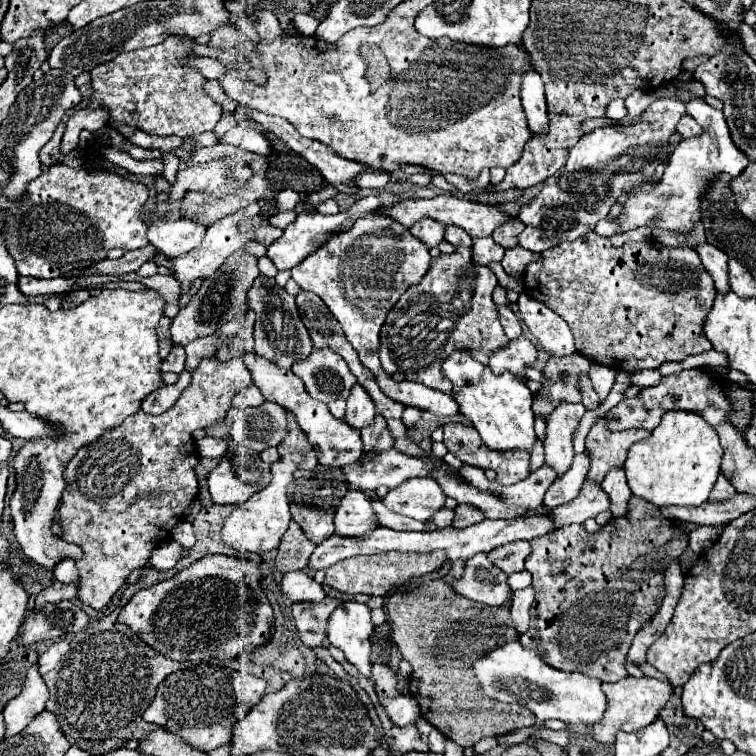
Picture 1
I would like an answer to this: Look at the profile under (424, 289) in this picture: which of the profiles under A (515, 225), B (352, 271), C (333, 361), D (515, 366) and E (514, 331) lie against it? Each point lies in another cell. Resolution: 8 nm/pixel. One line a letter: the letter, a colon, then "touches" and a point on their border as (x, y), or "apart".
A: apart
B: touches (386, 316)
C: apart
D: touches (497, 352)
E: touches (501, 324)

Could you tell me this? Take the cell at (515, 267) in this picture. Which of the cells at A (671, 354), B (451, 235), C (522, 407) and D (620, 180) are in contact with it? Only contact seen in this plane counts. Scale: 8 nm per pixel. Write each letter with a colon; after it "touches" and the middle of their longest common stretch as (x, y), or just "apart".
A: touches (531, 263)
B: apart
C: apart
D: touches (528, 250)

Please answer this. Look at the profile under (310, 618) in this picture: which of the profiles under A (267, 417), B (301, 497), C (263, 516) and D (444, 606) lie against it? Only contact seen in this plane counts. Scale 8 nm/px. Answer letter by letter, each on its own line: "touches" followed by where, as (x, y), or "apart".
A: apart
B: apart
C: apart
D: apart

